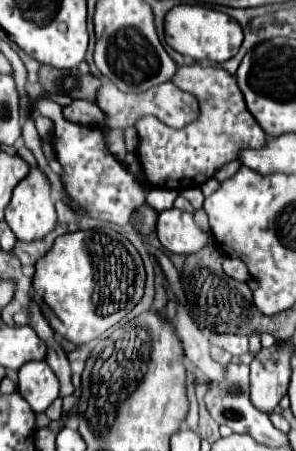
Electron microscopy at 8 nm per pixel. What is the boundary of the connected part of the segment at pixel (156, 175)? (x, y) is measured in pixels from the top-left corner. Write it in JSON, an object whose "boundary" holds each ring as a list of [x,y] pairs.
{"boundary":[[[179,66],[173,74],[171,82],[193,94],[199,102],[199,116],[185,128],[169,128],[155,116],[141,116],[135,122],[135,130],[139,136],[137,158],[147,182],[153,188],[169,188],[179,190],[185,186],[197,186],[205,180],[213,178],[213,174],[227,162],[237,160],[241,148],[263,148],[267,142],[267,134],[251,116],[245,106],[243,94],[235,82],[235,78],[223,70],[213,66]]]}

